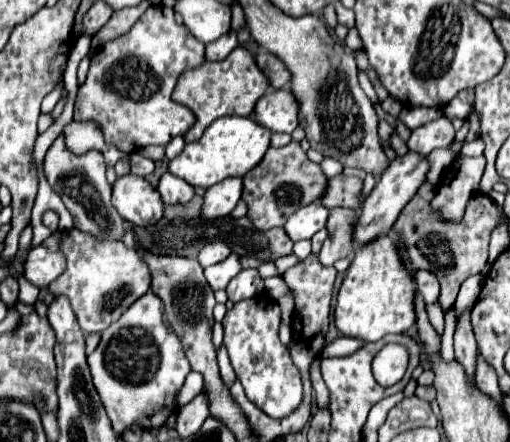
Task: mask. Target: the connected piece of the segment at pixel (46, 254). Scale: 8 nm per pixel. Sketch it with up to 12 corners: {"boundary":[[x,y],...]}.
{"boundary":[[59,232],[27,254],[23,276],[45,288],[65,270]]}

